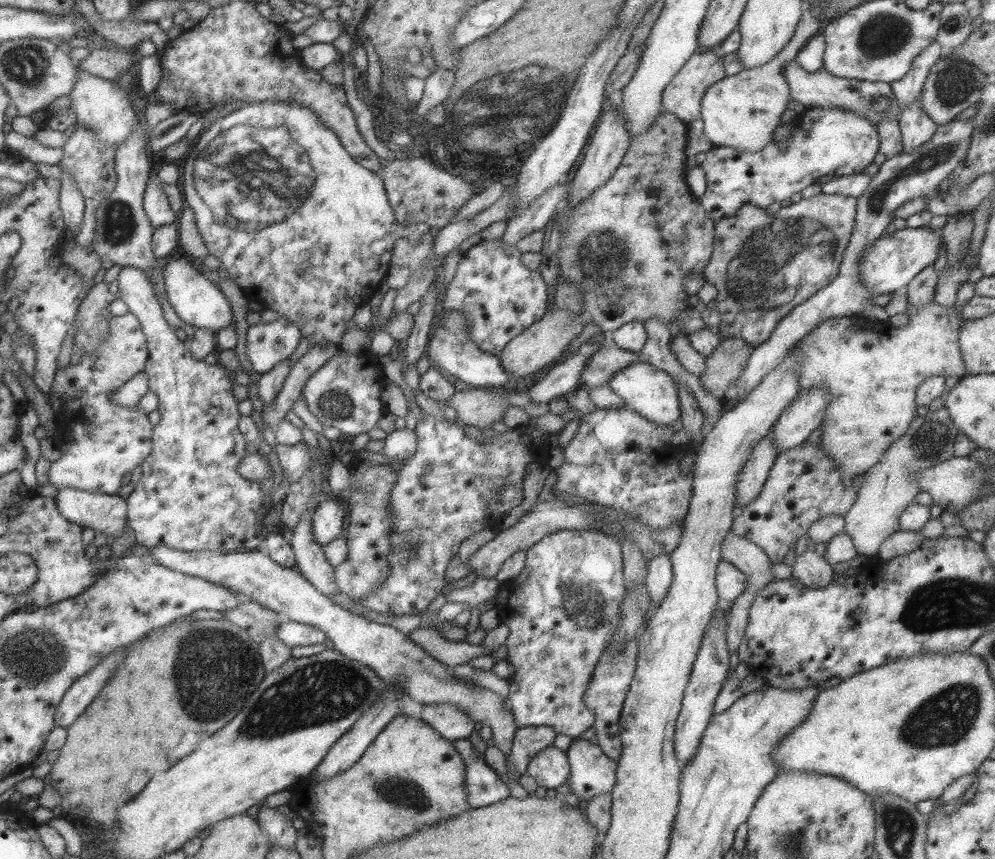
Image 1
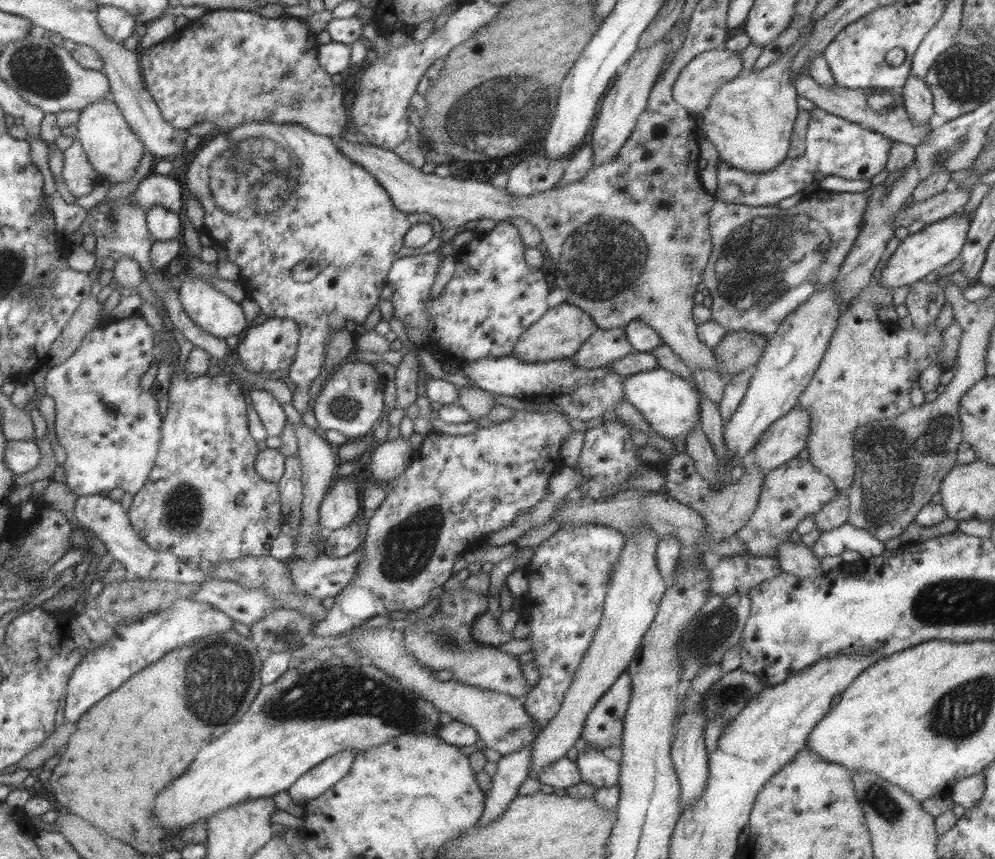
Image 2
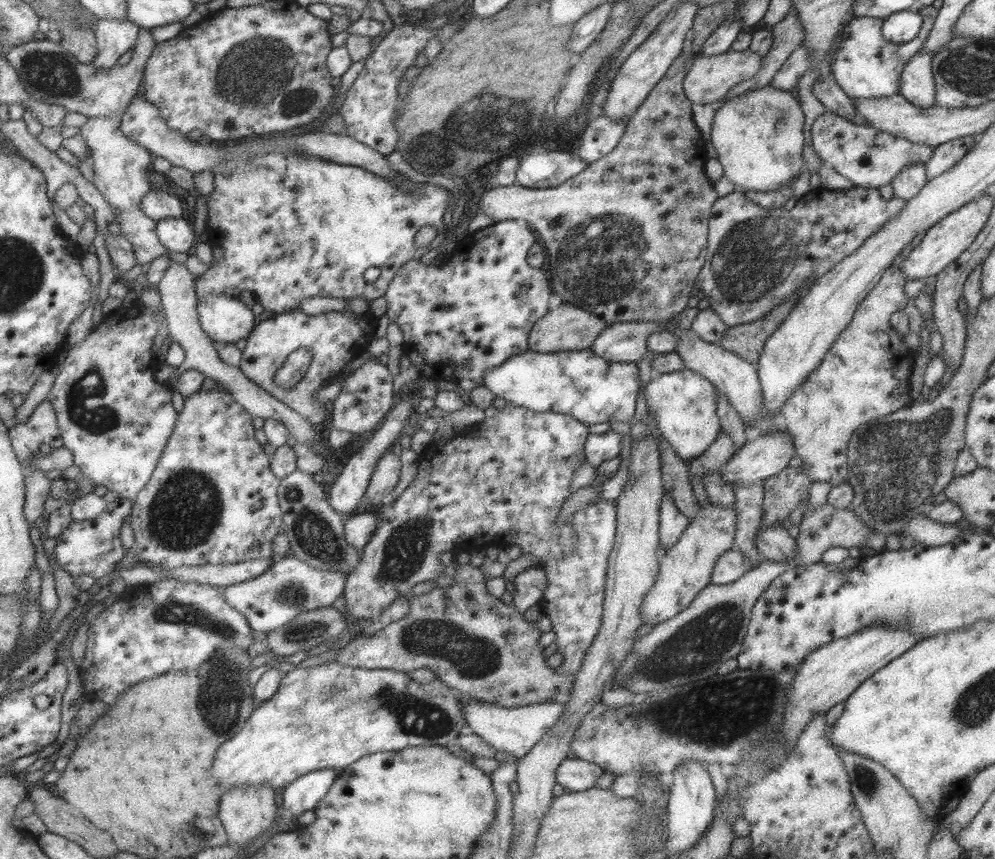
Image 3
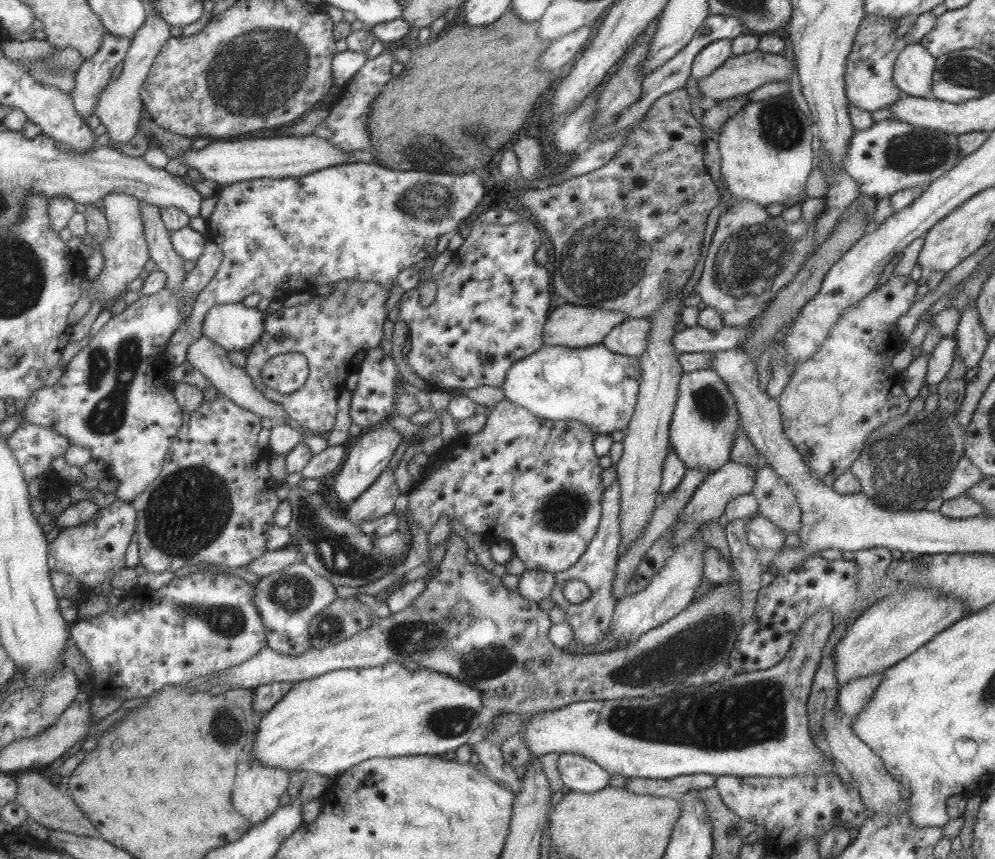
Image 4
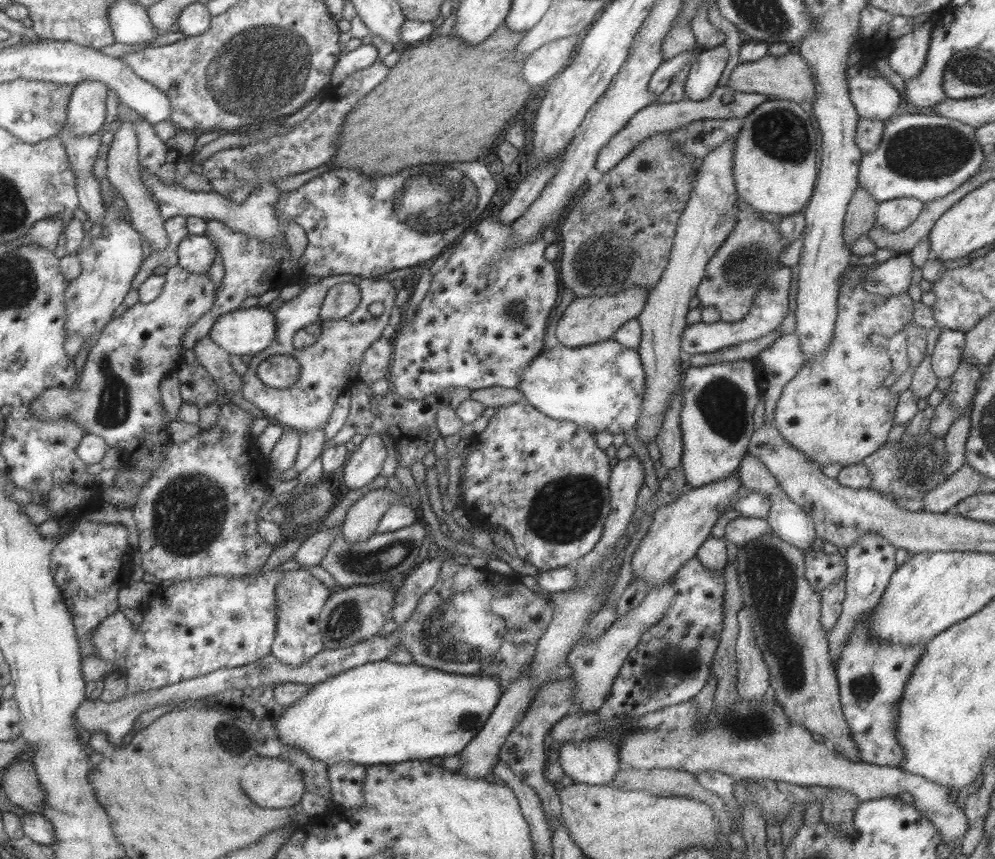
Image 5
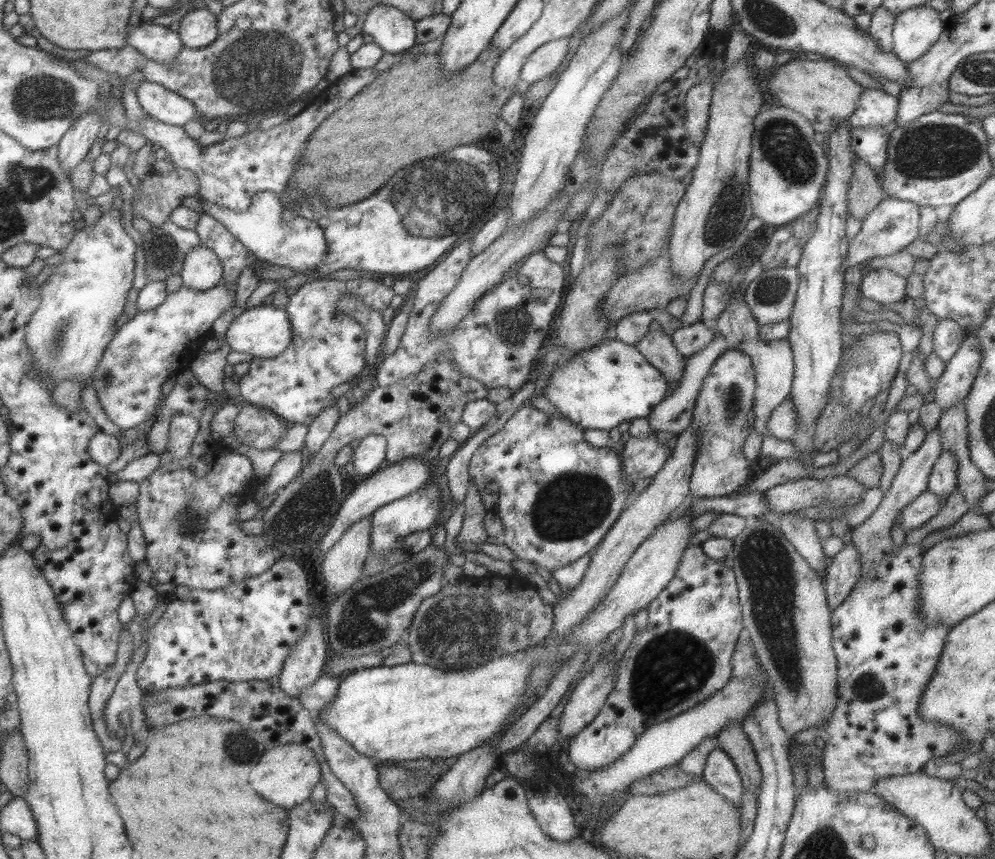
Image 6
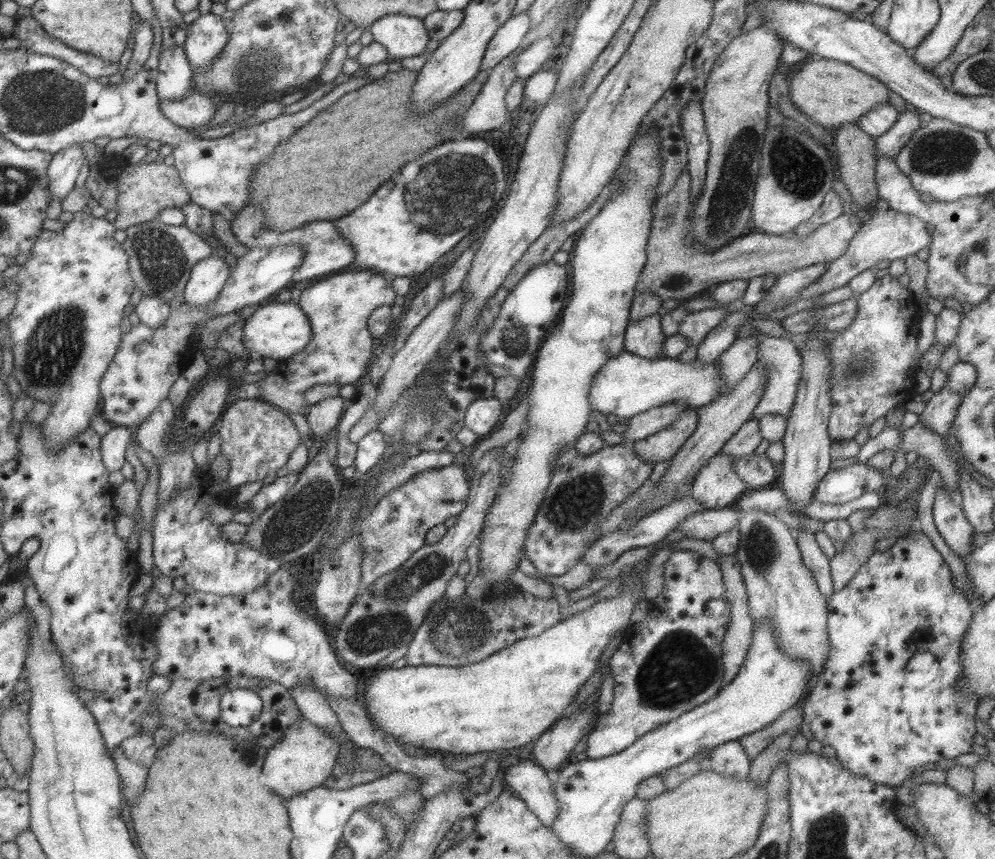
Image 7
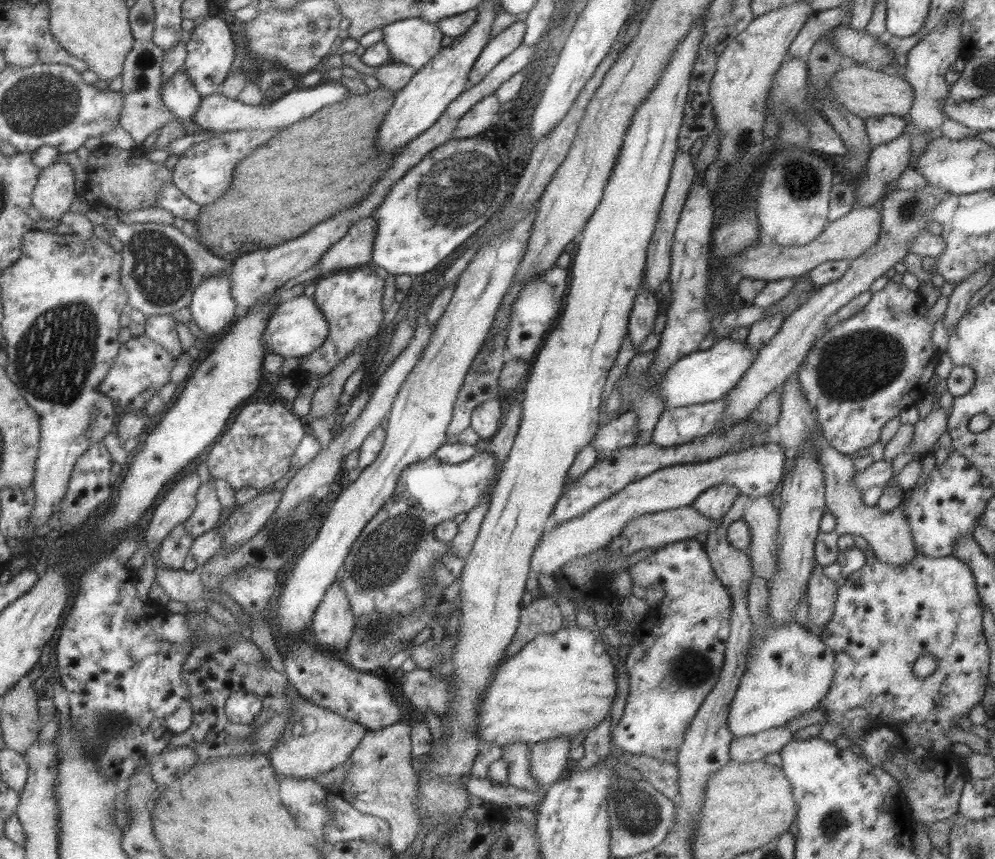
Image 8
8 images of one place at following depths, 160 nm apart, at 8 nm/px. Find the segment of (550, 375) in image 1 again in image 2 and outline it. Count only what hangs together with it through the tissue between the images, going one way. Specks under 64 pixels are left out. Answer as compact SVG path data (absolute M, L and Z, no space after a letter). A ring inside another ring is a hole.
M624 327L607 330L597 328L569 358L575 367L595 369L604 368L629 352L633 352L633 349L625 336Z

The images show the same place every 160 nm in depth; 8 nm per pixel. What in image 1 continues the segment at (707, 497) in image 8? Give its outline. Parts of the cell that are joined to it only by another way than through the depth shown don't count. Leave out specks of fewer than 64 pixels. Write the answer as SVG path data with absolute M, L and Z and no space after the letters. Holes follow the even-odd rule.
M642 361L627 364L619 372L613 374L607 385L623 400L626 406L635 409L635 413L643 416L649 422L655 422L655 426L671 426L680 418L679 395L675 389L674 381L665 372Z

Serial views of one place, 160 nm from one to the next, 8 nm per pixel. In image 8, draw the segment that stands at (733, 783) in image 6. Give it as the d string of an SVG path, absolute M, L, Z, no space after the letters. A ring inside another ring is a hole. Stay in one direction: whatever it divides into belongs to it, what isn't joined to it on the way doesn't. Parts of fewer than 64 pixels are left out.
M779 726L757 734L733 738L728 746L729 758L739 764L762 760L767 753L780 751L792 740L792 733L786 726Z

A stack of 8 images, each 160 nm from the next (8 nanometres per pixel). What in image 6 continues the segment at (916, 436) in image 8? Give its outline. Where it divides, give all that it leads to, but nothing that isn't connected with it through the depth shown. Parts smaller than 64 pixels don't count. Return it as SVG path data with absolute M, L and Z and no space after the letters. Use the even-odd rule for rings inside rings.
M969 332L945 365L933 386L933 401L941 407L941 412L957 401L964 400L969 393L973 379L979 371L979 348L979 339L973 332Z

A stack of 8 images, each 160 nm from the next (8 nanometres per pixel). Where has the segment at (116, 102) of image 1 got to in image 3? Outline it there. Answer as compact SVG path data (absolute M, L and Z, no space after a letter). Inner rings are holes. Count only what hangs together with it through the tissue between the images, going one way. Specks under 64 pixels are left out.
M88 117L78 127L78 133L91 153L91 168L94 172L93 186L110 205L118 210L114 221L121 225L120 234L132 244L136 264L150 263L159 255L168 253L169 251L159 242L155 234L156 222L147 218L139 209L140 198L152 189L149 187L146 172L148 172L147 168L153 156L142 146L125 138L119 128L119 121L109 117Z

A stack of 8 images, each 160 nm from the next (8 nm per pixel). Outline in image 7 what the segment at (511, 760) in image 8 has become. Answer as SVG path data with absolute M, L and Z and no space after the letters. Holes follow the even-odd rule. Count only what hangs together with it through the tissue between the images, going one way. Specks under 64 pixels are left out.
M519 759L503 771L504 786L507 786L526 804L543 826L549 828L557 818L558 802L555 796L553 775L527 759Z

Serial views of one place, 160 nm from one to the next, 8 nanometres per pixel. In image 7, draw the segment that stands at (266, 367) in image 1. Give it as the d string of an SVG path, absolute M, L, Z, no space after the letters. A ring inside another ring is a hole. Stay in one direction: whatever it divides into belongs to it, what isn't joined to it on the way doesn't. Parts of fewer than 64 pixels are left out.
M361 270L318 278L300 290L297 304L307 317L311 336L303 350L290 358L277 361L271 372L257 380L257 399L286 411L289 415L307 415L305 391L320 384L354 384L367 368L373 350L373 338L367 330L367 317L379 306L392 306L395 291L378 272Z

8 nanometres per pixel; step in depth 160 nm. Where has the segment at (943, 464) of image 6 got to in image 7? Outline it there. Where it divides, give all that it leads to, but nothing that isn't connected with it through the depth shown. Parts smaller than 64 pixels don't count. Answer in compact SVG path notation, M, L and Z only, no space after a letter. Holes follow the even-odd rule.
M944 485L937 486L933 494L932 519L939 534L947 546L957 555L964 558L970 551L973 527L965 518L959 503L949 500Z

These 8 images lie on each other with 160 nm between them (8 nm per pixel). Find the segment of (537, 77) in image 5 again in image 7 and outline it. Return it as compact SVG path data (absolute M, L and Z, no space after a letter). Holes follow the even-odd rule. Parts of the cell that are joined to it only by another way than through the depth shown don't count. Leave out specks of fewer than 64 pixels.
M543 37L531 42L527 48L515 59L514 71L519 79L526 79L543 66L543 62L553 52L553 38Z

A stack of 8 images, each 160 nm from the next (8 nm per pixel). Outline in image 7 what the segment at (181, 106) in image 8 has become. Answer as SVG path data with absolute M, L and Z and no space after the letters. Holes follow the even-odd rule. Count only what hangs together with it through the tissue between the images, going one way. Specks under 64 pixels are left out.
M181 45L160 50L156 78L156 95L159 99L170 101L192 93L191 77L192 66Z

